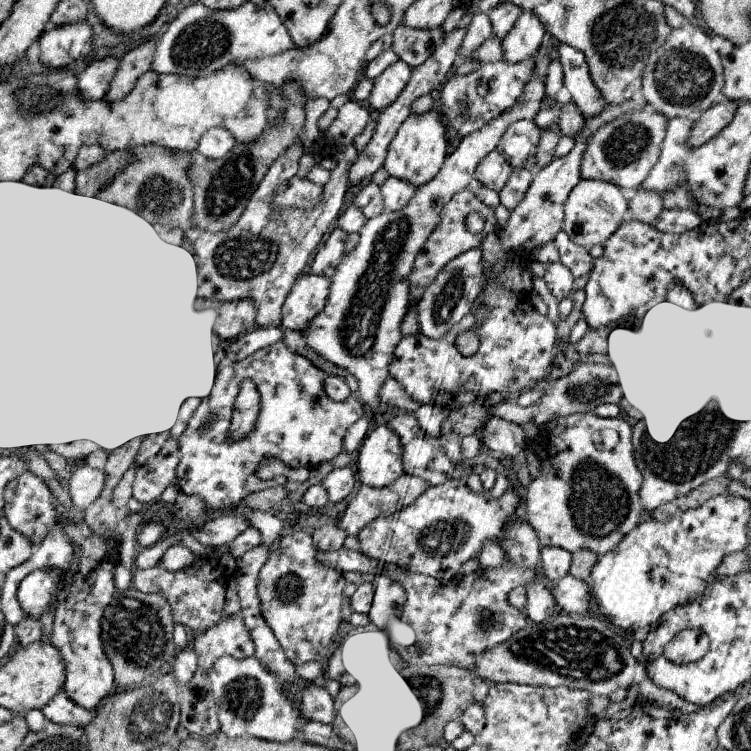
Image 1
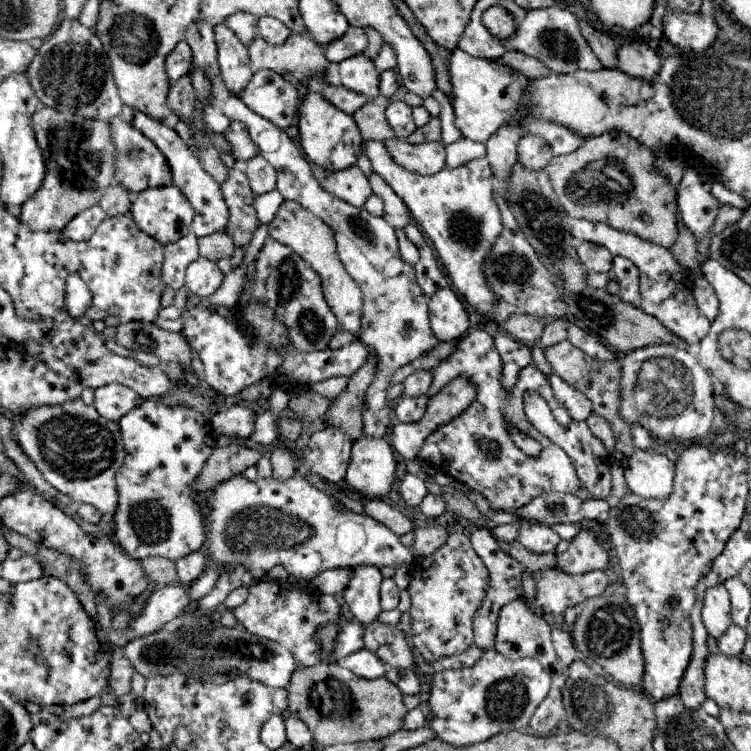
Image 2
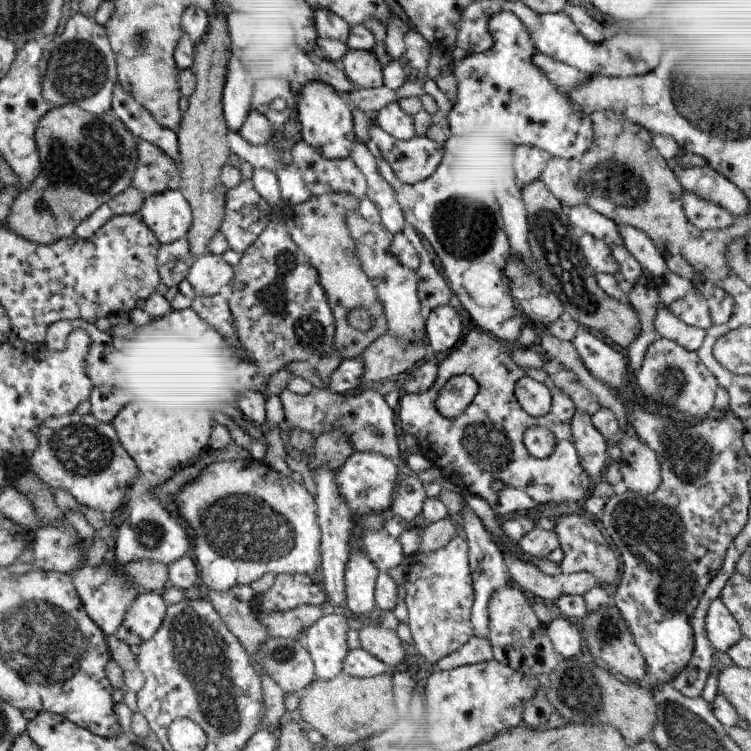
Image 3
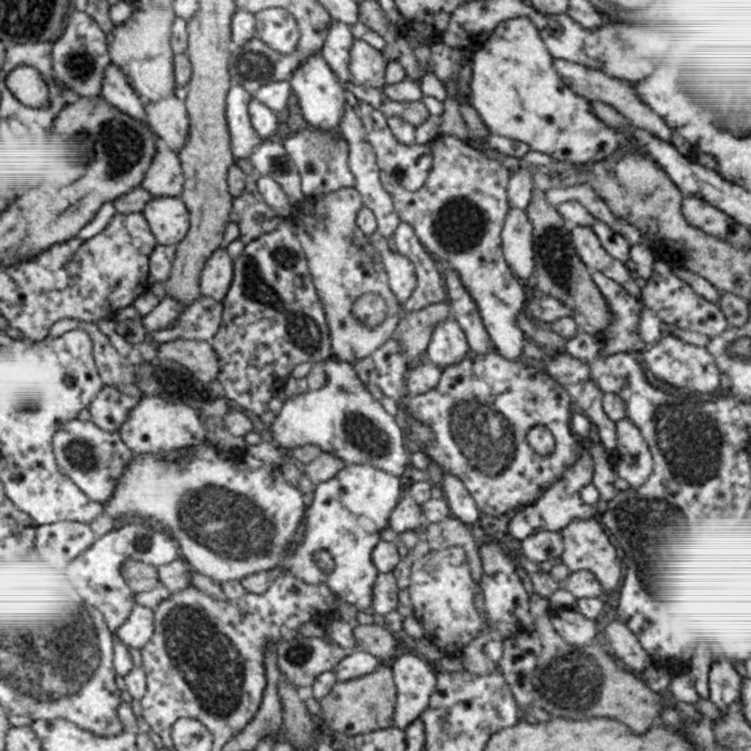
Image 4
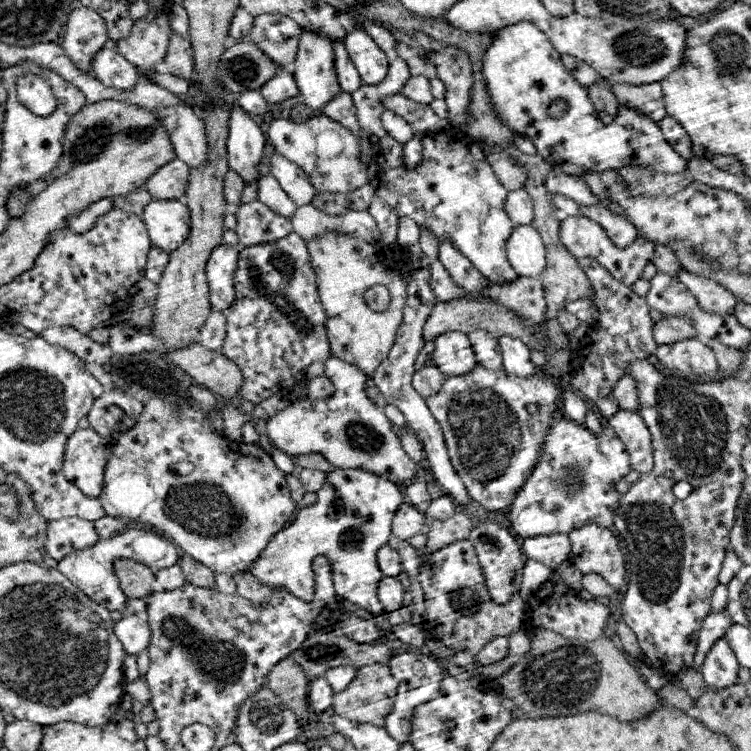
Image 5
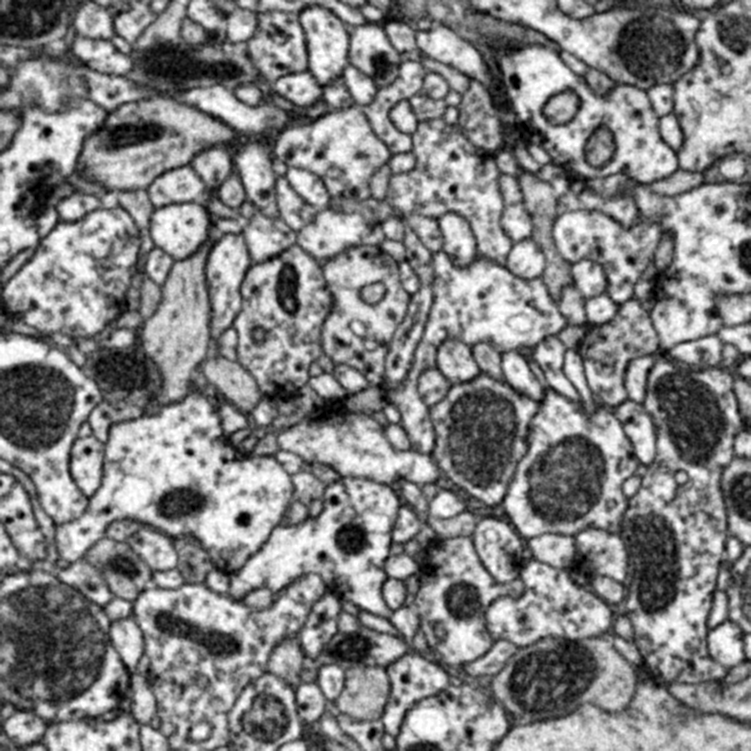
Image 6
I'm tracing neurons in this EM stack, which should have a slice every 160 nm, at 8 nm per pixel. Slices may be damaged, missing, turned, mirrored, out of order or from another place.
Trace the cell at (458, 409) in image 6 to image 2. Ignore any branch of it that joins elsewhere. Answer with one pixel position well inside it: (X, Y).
(476, 450)

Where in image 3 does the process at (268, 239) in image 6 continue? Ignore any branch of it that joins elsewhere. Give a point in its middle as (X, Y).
(248, 214)

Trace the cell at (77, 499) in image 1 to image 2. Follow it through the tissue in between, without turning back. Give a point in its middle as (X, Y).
(649, 474)

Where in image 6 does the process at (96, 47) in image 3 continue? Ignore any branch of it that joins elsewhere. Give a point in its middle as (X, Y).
(93, 21)

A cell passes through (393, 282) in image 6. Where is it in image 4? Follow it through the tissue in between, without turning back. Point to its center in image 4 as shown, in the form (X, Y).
(345, 266)

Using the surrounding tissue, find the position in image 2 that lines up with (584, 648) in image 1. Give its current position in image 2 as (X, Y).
(166, 648)

